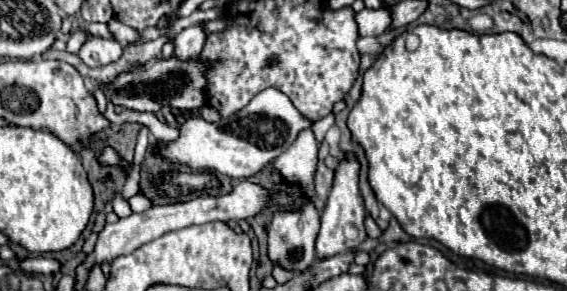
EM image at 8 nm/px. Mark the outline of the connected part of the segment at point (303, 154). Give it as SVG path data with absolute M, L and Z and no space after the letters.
M301 130L297 140L275 160L275 168L287 182L295 182L307 190L313 200L313 174L317 166L317 142L311 130Z

